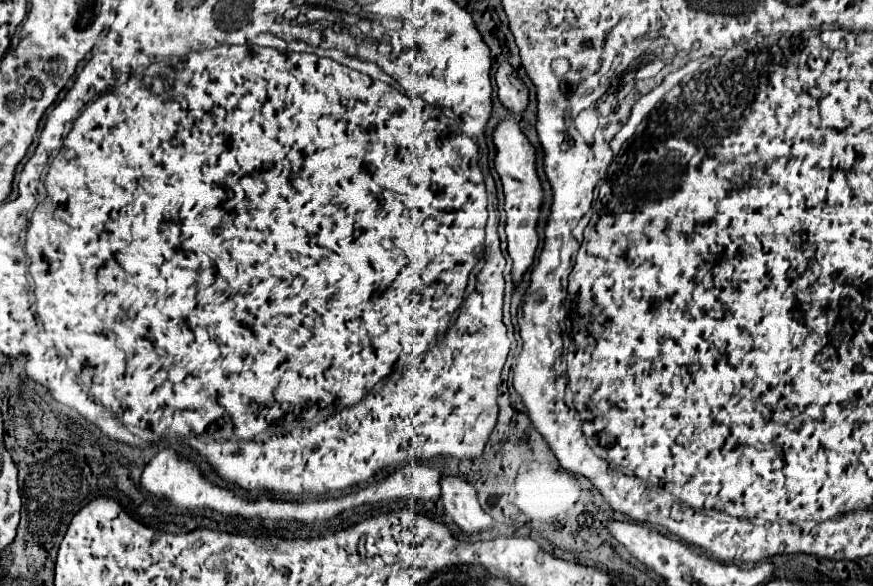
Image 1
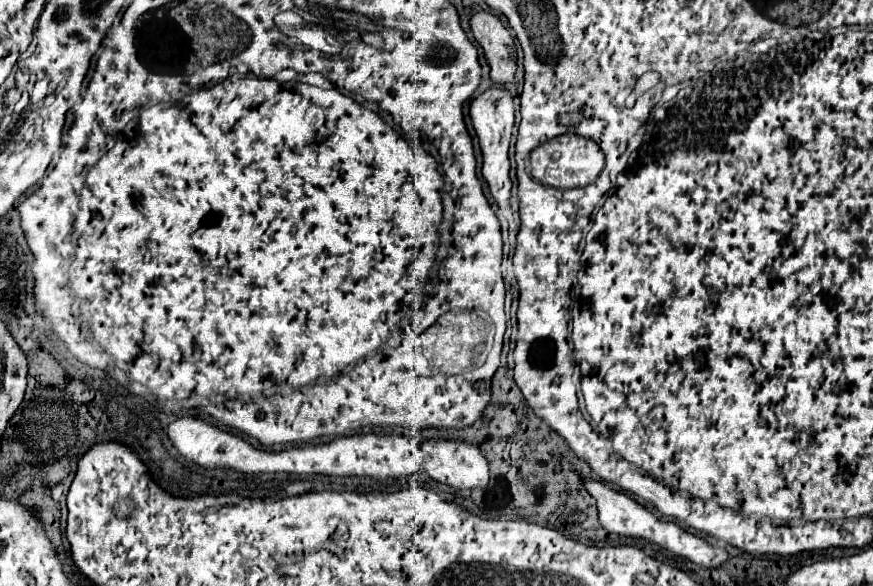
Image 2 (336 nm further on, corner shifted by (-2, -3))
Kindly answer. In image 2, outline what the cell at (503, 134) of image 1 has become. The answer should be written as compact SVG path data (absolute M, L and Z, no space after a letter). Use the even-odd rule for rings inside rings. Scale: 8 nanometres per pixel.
M495 86L485 90L483 94L475 96L469 104L469 116L475 128L475 134L479 138L479 146L483 152L483 178L489 184L489 190L493 198L499 202L501 210L509 208L509 196L511 196L511 180L509 180L509 140L513 132L513 122L515 122L515 108L513 108L513 96L509 90Z

